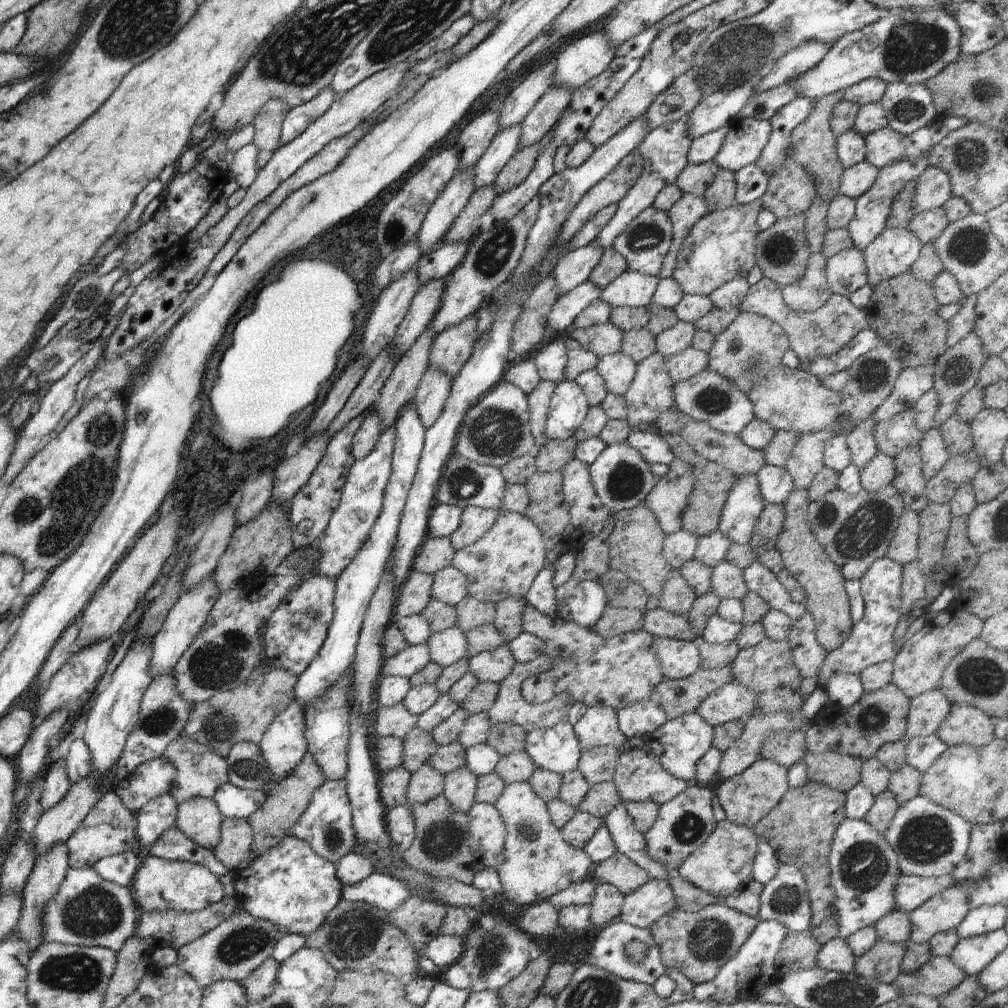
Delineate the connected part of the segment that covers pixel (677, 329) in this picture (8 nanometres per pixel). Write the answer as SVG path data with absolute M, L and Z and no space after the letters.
M679 320L674 326L655 336L657 352L669 357L686 350L691 346L695 332L695 323Z

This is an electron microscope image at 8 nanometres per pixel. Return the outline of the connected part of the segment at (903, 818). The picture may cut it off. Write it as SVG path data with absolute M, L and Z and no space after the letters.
M918 795L899 805L890 826L883 833L886 842L897 854L902 875L915 877L943 877L953 870L968 852L972 825L959 814L932 802L926 795Z

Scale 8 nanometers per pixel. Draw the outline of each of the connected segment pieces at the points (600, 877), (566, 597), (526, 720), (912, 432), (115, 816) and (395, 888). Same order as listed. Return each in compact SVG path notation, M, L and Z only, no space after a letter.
M616 851L610 858L592 863L590 879L614 885L626 896L646 884L651 878L643 868Z
M573 576L555 590L557 616L592 629L607 605L599 581L580 580Z
M544 655L536 657L529 663L516 663L513 666L512 672L499 684L499 691L496 700L489 708L487 715L490 719L491 725L497 725L498 723L512 723L524 727L524 730L529 733L530 731L539 728L552 728L560 723L569 722L569 710L575 703L575 698L568 694L560 694L552 697L549 701L543 703L529 703L521 693L522 683L533 675L537 675L553 668L553 662Z
M913 409L902 411L888 420L875 423L873 432L879 452L894 458L906 447L918 446L923 432L918 428Z
M112 788L104 793L96 806L84 817L81 825L65 842L68 851L68 862L72 869L92 867L104 857L119 855L128 851L135 851L138 846L137 818L129 811L116 796Z
M376 870L363 881L343 885L341 892L345 901L362 901L388 913L403 905L410 896L411 892L402 881Z

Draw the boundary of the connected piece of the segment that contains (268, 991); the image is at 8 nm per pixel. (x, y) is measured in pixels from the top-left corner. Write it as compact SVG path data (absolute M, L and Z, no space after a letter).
M270 957L241 982L250 1005L267 999L274 992L279 968L280 963Z

